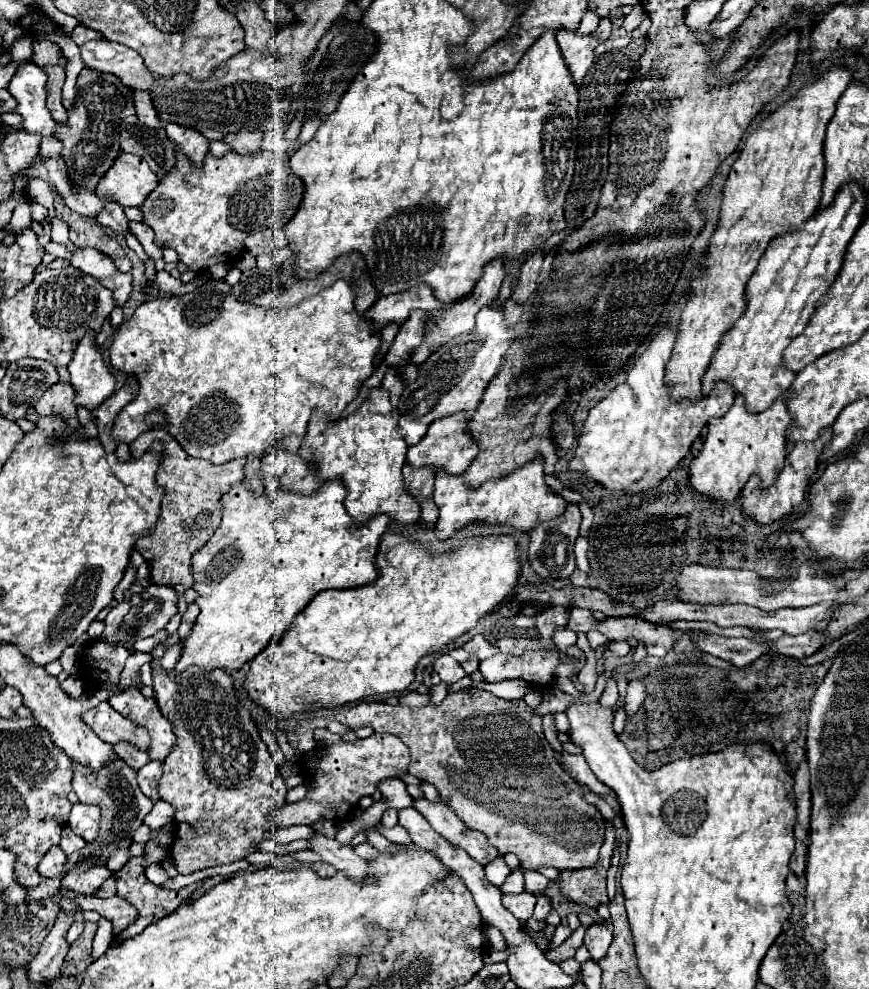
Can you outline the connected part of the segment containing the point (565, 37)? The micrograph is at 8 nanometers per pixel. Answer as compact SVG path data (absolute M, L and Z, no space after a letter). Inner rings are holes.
M564 29L556 33L556 39L576 85L580 85L582 77L586 75L586 71L594 61L594 47L600 43L600 39L594 33L580 35L578 31L564 31Z

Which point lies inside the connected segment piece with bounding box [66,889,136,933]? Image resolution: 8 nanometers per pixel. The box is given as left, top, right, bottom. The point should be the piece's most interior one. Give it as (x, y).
(121, 914)

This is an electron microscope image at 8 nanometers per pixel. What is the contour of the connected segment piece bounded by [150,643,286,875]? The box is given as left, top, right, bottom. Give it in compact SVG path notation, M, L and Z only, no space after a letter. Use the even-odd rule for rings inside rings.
M158 643L150 651L150 655L156 701L160 705L162 715L172 723L176 733L176 747L172 747L172 755L168 755L168 759L164 761L164 775L158 787L160 797L176 807L174 823L178 831L170 851L176 871L188 875L204 867L240 861L248 853L256 851L256 845L260 841L272 837L268 831L274 831L276 825L270 821L268 811L272 807L280 807L286 803L286 783L284 779L280 783L280 775L268 751L268 745L262 741L250 711L244 709L238 697L238 689L234 687L234 677L228 671L218 669L218 677L184 679L174 671L162 669L160 663L164 655L162 643Z

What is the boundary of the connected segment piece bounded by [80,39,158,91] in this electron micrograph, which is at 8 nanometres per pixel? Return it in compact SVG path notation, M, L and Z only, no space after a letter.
M106 39L88 41L80 47L80 53L86 67L114 73L122 77L122 83L132 89L148 91L148 87L152 87L152 83L158 79L148 71L148 67L144 67L140 53L132 51L130 47L122 47L120 43L112 43Z

